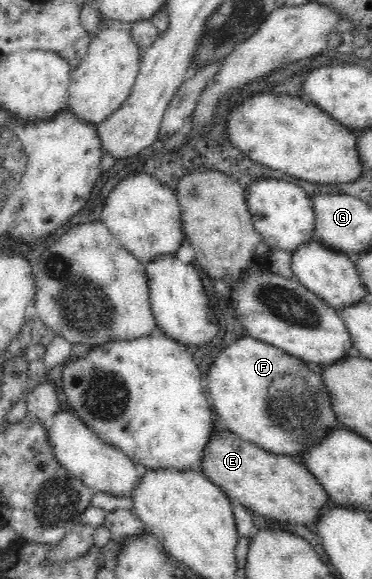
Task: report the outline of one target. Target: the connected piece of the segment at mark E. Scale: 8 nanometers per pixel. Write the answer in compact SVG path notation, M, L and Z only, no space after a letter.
M231 430L210 432L199 470L234 502L266 518L311 528L322 506L331 504L328 493L293 454L274 454L236 436Z

